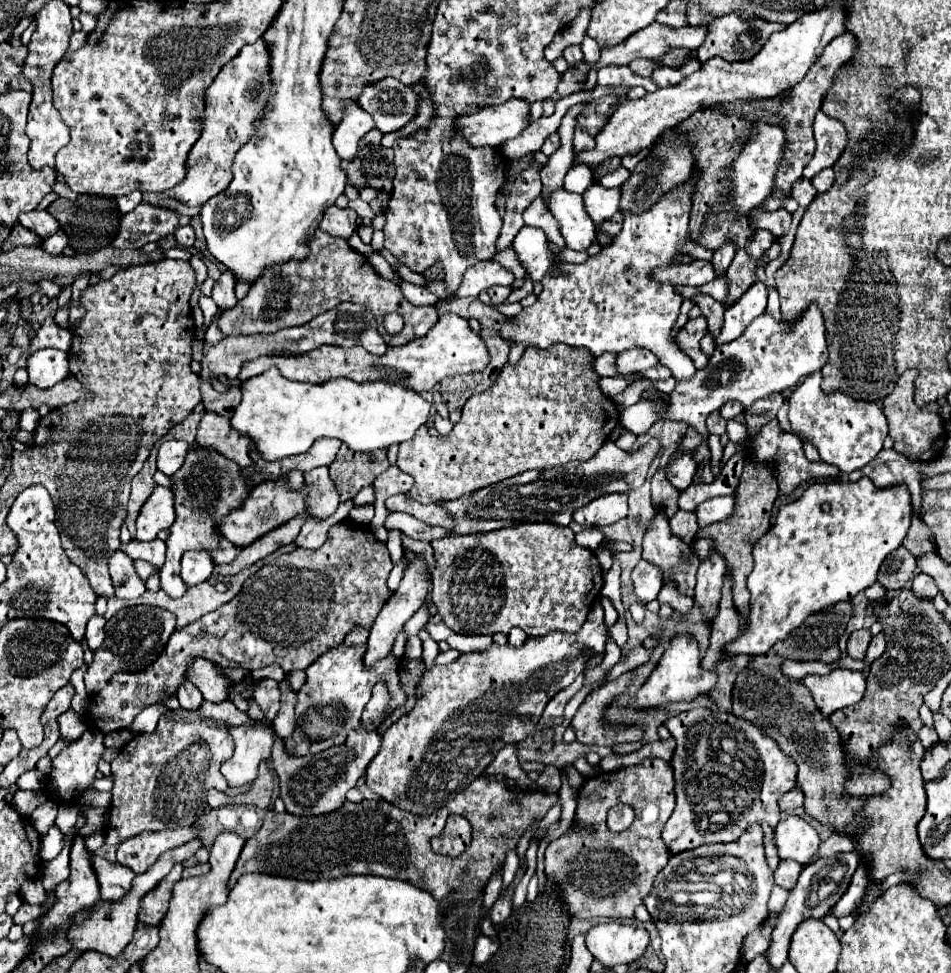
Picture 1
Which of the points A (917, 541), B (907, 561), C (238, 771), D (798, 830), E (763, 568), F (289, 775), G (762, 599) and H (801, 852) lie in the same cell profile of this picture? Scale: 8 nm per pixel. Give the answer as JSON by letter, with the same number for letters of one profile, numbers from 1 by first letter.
{"A":1,"B":2,"C":3,"D":4,"E":5,"F":6,"G":5,"H":4}

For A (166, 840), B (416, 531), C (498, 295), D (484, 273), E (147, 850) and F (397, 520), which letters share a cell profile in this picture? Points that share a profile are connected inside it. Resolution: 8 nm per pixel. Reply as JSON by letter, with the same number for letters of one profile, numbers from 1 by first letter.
{"A":1,"B":2,"C":3,"D":4,"E":1,"F":2}

